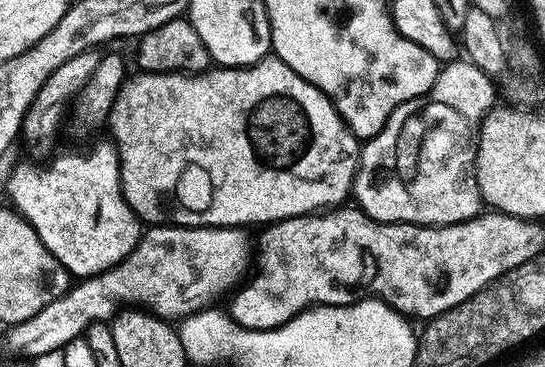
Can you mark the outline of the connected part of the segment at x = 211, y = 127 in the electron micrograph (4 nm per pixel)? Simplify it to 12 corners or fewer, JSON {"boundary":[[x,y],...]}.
{"boundary":[[284,61],[131,74],[146,225],[347,202],[360,140]]}

